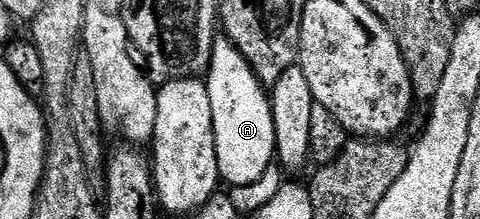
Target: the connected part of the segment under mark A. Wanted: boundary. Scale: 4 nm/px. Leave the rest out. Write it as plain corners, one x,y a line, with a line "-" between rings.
225,37
215,38
210,70
204,82
212,101
212,125
221,182
228,183
231,188
252,186
264,177
276,159
276,129
273,127
271,100
246,58

